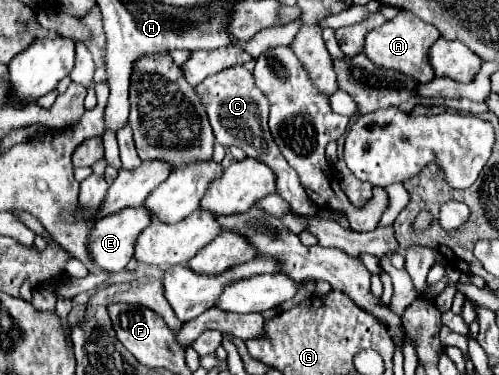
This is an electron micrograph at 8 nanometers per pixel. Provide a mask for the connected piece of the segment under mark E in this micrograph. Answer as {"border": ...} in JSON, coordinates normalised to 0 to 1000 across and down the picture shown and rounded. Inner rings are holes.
{"border":[[[251,555],[246,565],[234,565],[230,576],[210,576],[206,587],[190,592],[178,619],[174,635],[174,667],[190,699],[190,709],[206,725],[218,731],[234,731],[246,725],[255,699],[263,693],[263,661],[271,656],[271,629],[279,629],[279,619],[287,619],[287,608],[295,608],[295,597],[303,597],[303,587],[295,587],[295,565],[287,565],[287,555]]]}

